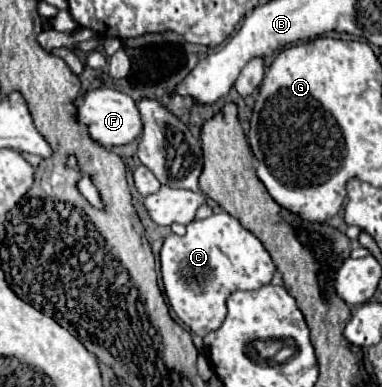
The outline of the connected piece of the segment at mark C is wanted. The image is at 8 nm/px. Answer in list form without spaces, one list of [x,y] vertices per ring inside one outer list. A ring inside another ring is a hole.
[[[226,212],[190,222],[184,236],[170,234],[160,250],[162,280],[176,316],[198,336],[220,328],[226,318],[226,298],[236,290],[256,290],[272,280],[274,262],[262,242]]]

